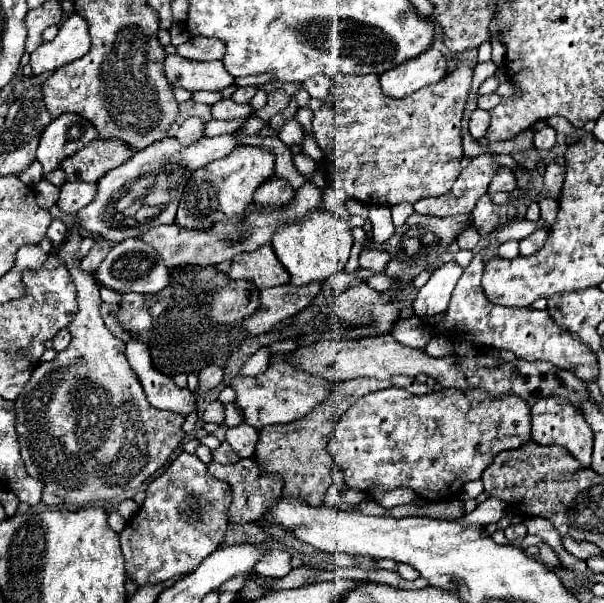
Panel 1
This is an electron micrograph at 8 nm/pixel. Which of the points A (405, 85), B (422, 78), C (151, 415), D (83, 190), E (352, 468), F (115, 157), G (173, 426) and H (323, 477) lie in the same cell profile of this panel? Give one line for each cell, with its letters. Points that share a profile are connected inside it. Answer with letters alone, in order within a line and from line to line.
A B
C G
D
E
F
H

